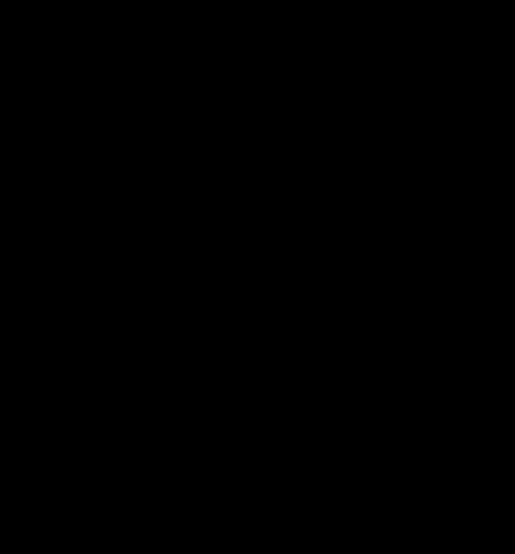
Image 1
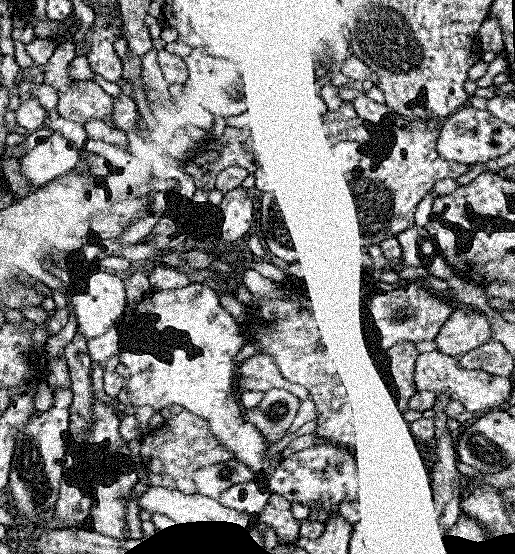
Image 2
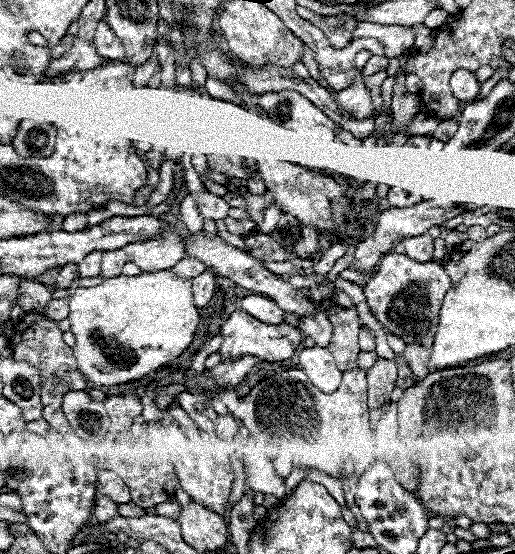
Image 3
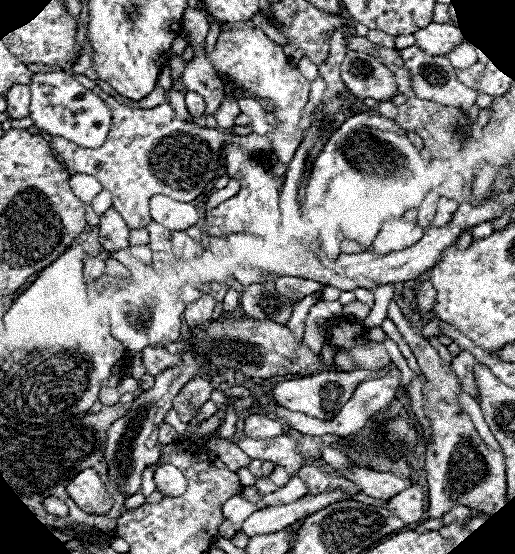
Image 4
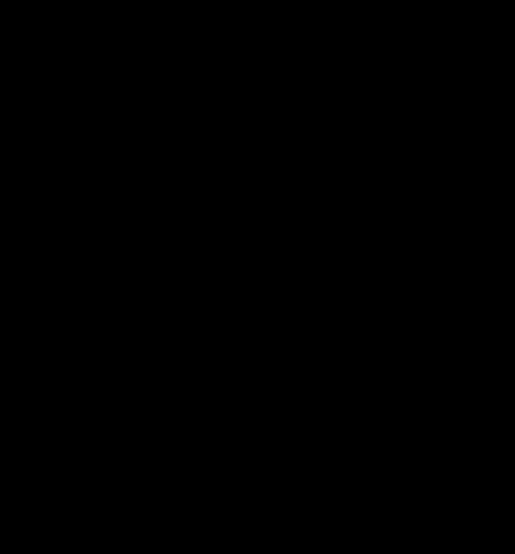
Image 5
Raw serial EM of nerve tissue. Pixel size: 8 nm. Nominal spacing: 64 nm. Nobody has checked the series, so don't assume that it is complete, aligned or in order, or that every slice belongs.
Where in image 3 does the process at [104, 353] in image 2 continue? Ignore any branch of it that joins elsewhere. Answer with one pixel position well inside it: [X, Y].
[112, 262]

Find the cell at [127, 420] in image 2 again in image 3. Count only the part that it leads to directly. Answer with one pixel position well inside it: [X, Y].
[33, 297]

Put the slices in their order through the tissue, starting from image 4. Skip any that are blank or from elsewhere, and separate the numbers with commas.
4, 3, 2

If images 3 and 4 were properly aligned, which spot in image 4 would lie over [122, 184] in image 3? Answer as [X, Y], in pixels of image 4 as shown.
[453, 292]

